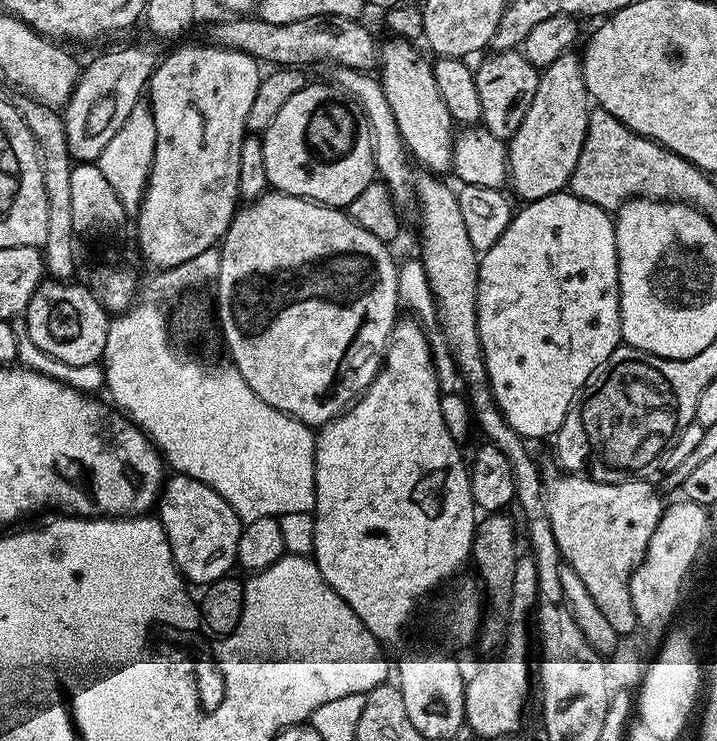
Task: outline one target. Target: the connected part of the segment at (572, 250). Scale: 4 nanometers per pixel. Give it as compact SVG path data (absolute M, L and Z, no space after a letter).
M567 190L546 194L546 198L529 200L523 206L517 207L512 214L512 220L502 231L494 246L480 256L480 277L478 278L478 294L476 295L476 309L478 310L478 334L482 342L482 354L488 371L487 385L492 389L500 413L510 422L510 426L525 441L540 440L543 436L555 437L560 431L562 422L576 401L580 389L610 358L613 350L621 347L620 335L620 287L618 286L618 246L616 245L616 226L613 217L602 206L594 206L594 202L586 202Z

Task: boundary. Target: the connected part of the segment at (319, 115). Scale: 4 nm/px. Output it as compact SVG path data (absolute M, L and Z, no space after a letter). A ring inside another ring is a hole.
M305 83L304 88L298 90L298 94L294 94L290 98L290 102L286 102L286 106L282 106L282 110L278 110L278 118L274 118L274 122L270 122L270 126L262 133L262 139L264 141L264 157L266 158L266 178L269 185L277 192L285 192L291 196L301 196L307 200L315 200L318 204L329 204L331 208L347 209L348 204L354 202L354 198L358 198L358 194L362 194L362 190L366 190L366 186L370 186L374 182L376 163L372 157L372 131L368 125L368 120L365 118L364 111L360 109L359 104L345 95L341 89L336 87L335 83Z

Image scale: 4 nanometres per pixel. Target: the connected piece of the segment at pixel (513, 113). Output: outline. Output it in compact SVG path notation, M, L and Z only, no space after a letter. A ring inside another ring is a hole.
M493 51L491 55L485 55L485 60L474 68L478 99L482 102L480 120L483 127L494 134L494 138L507 142L518 126L522 126L522 118L526 118L526 110L530 110L530 102L534 102L534 90L538 90L540 72L524 57L523 51Z

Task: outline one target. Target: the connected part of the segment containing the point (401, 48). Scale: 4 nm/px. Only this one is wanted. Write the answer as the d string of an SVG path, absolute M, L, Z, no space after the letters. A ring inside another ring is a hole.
M391 39L380 44L378 79L390 110L394 110L394 122L398 122L407 154L433 174L447 173L452 166L454 121L450 110L446 110L446 102L442 102L438 82L434 82L429 57L424 57L411 40Z

